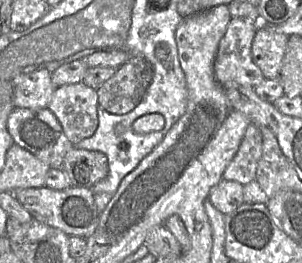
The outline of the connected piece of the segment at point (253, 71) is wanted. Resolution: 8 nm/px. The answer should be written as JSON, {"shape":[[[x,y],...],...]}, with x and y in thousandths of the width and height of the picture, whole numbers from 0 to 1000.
{"shape":[[[765,68],[748,125],[728,152],[709,232],[712,297],[745,338],[791,323],[844,335],[877,304],[864,266],[841,240],[834,217],[834,163],[854,95],[858,91],[841,91],[821,72]]]}

